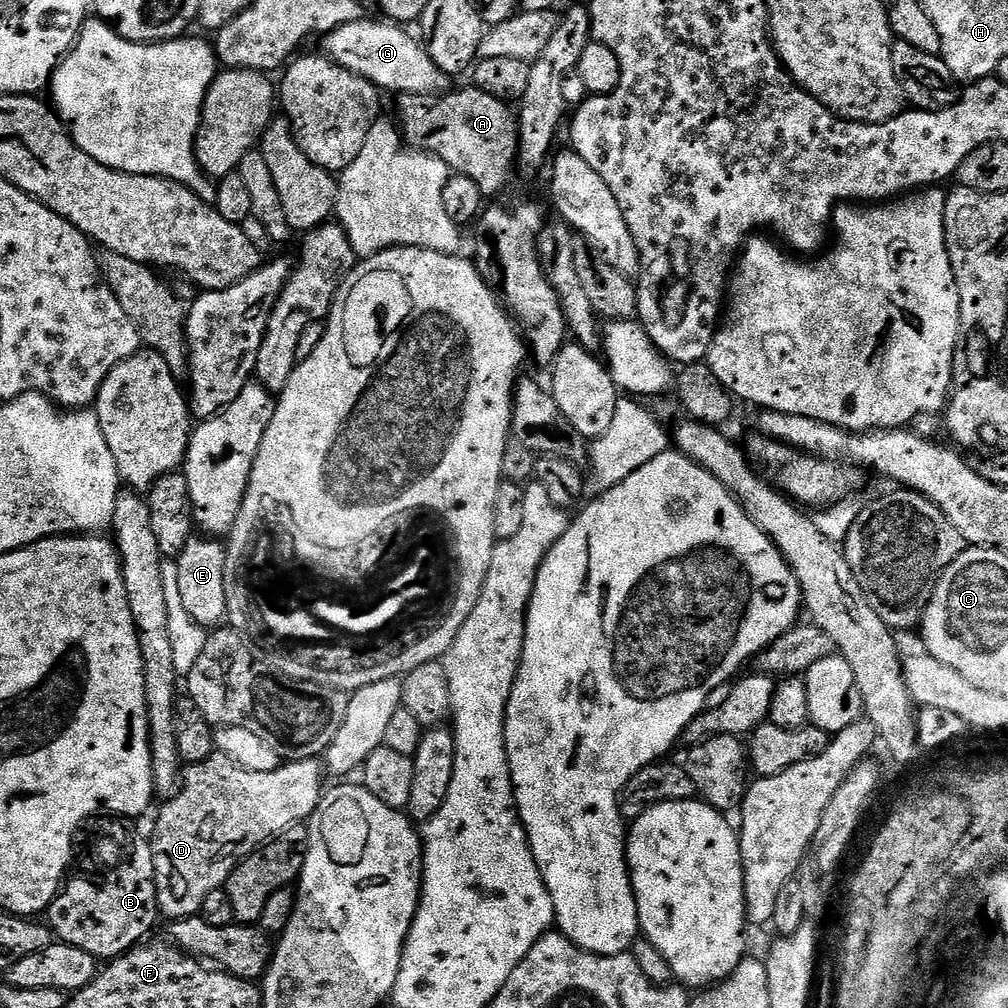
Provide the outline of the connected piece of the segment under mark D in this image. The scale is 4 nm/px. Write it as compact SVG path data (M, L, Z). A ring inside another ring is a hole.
M215 751L210 758L187 765L178 791L163 801L164 805L156 816L156 829L150 837L159 915L168 916L169 921L197 915L202 902L206 902L206 894L224 888L232 871L248 855L292 825L304 824L314 814L326 791L324 776L325 769L316 758L284 762L278 770L269 772L251 772L234 763L225 752Z

